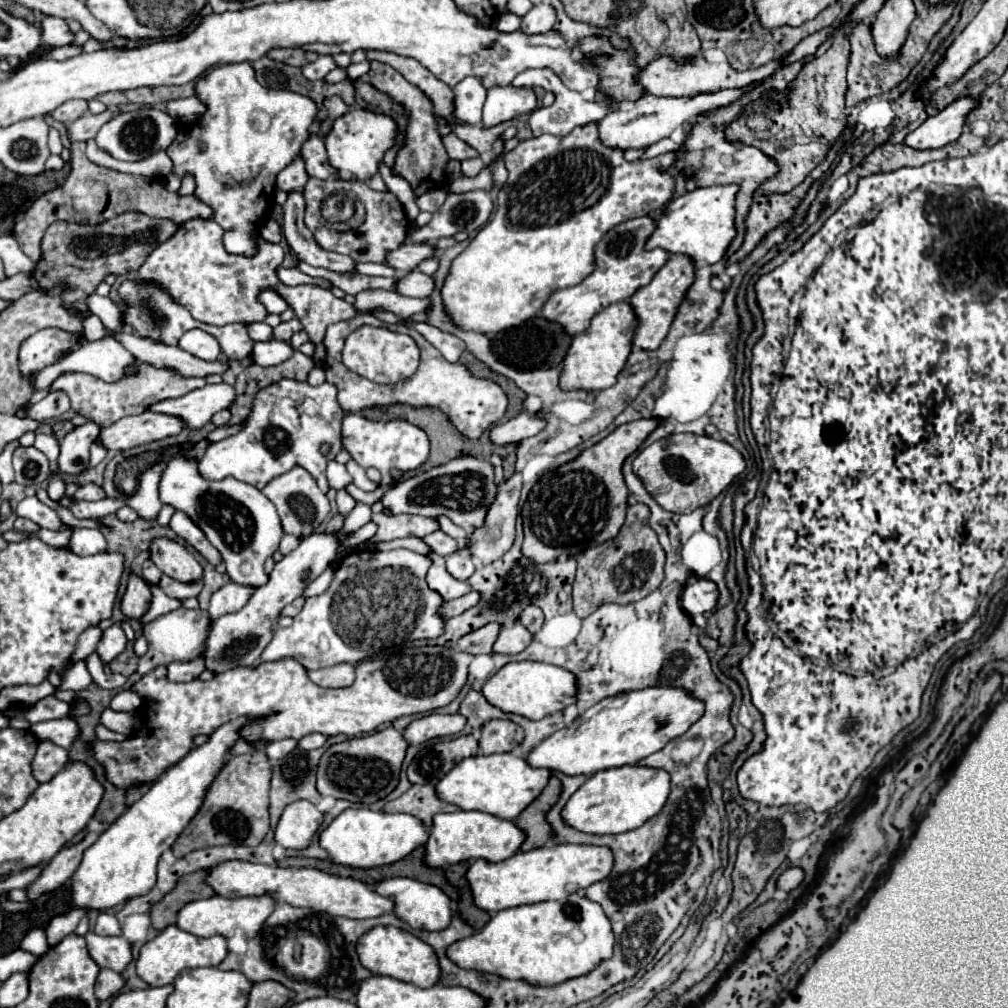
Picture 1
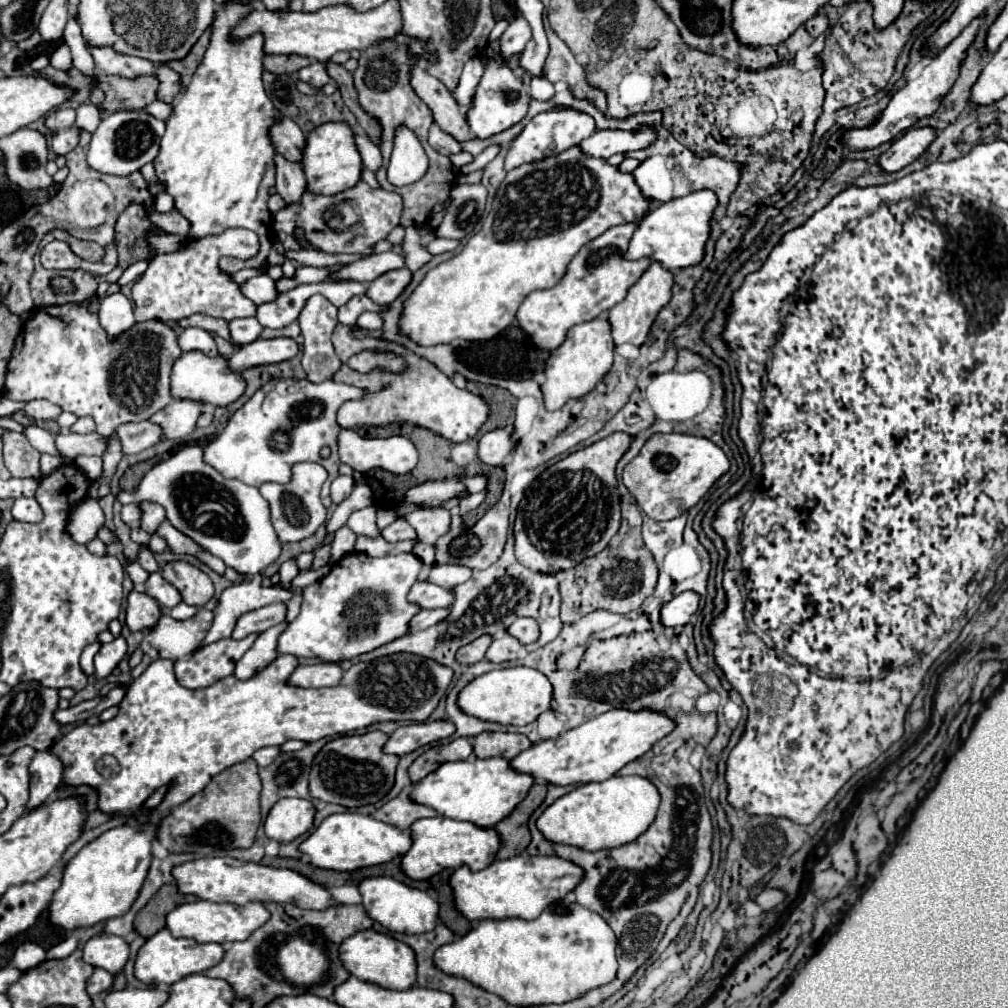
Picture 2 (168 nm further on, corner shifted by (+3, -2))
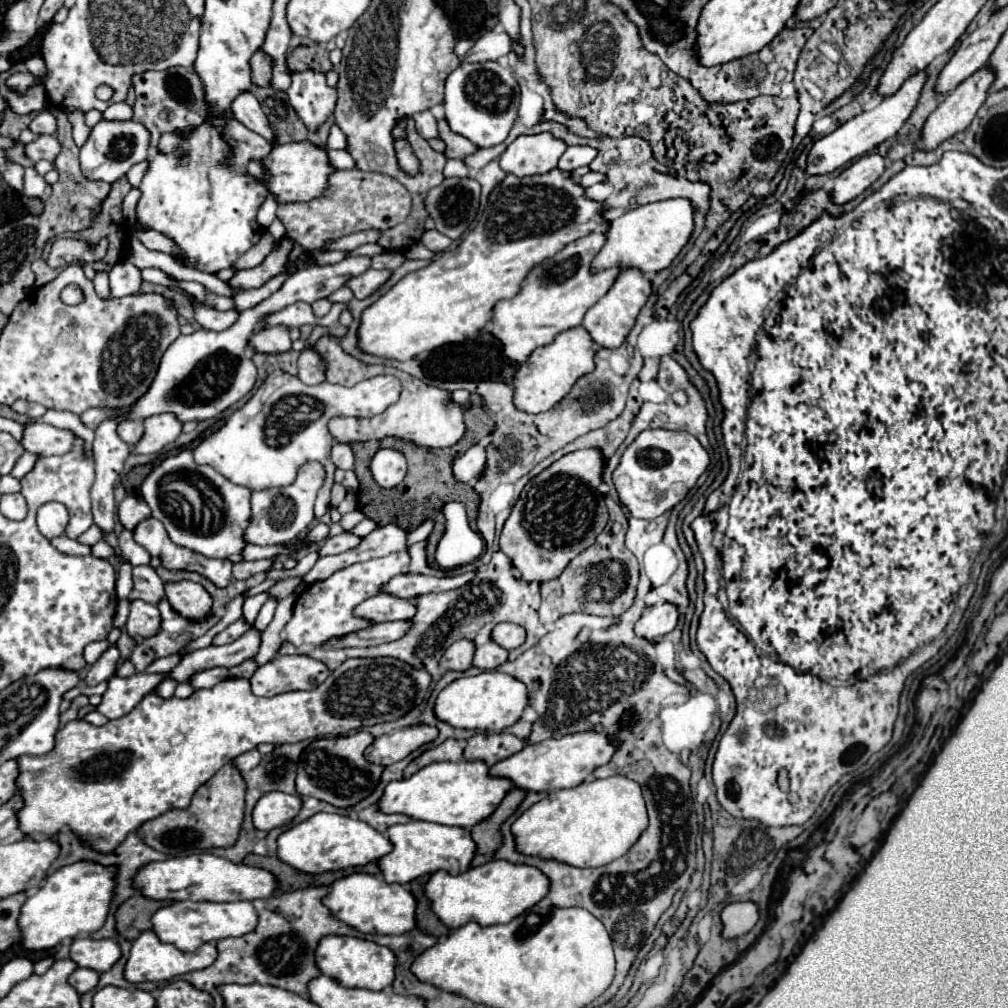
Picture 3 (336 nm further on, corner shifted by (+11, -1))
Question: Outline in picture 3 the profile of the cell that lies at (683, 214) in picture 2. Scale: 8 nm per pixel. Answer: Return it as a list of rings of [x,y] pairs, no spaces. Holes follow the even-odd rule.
[[[685,198],[661,200],[637,206],[609,224],[605,246],[593,258],[591,272],[607,268],[639,268],[643,274],[655,274],[669,268],[693,232],[693,208]]]

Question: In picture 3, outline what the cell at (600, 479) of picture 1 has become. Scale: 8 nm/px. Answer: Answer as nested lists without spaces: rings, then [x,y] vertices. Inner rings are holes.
[[[577,450],[553,462],[523,488],[501,530],[501,550],[521,572],[521,580],[541,584],[557,578],[571,558],[595,542],[609,516],[597,490],[603,466],[599,450]]]

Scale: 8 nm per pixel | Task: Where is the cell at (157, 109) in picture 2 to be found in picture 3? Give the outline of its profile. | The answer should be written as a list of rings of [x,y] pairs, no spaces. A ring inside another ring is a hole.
[[[111,104],[105,112],[105,120],[129,120],[133,116],[133,108],[129,104]]]

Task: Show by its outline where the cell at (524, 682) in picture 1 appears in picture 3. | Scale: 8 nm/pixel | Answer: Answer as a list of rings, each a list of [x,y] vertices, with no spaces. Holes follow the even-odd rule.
[[[491,670],[477,676],[465,676],[451,682],[435,700],[435,716],[453,728],[471,728],[483,732],[501,732],[513,726],[529,704],[527,688],[509,674]]]

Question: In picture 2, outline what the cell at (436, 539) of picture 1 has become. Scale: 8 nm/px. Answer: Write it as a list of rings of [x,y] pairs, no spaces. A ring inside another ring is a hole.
[[[381,535],[377,539],[357,537],[355,551],[361,551],[361,553],[371,555],[371,557],[385,557],[385,555],[397,555],[397,553],[413,551],[415,545],[417,545],[417,539],[413,539],[413,541],[401,541],[401,543],[389,543]]]

